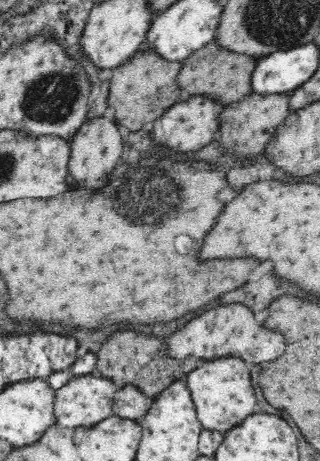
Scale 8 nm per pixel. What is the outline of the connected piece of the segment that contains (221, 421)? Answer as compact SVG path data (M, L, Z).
M224 356L204 360L202 366L187 373L187 385L193 398L198 420L206 430L225 433L254 412L256 394L250 384L250 372L239 356Z

